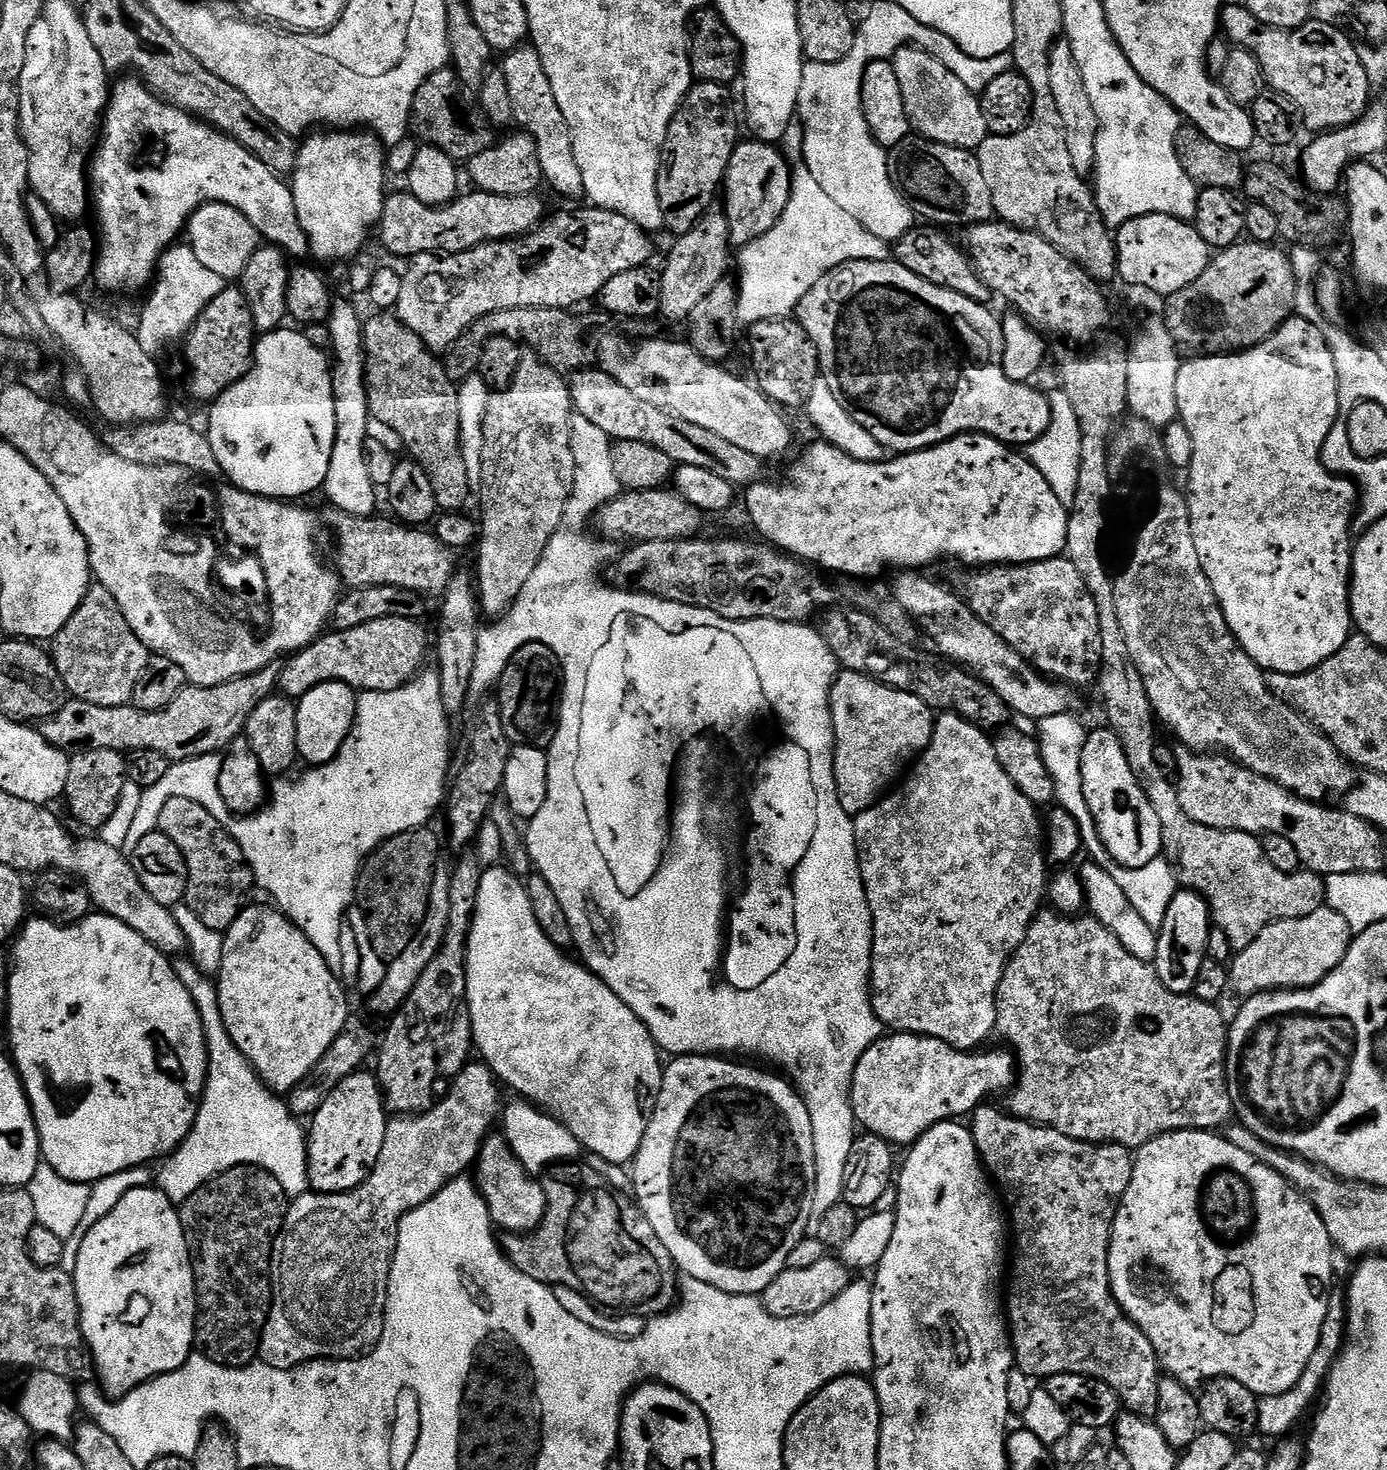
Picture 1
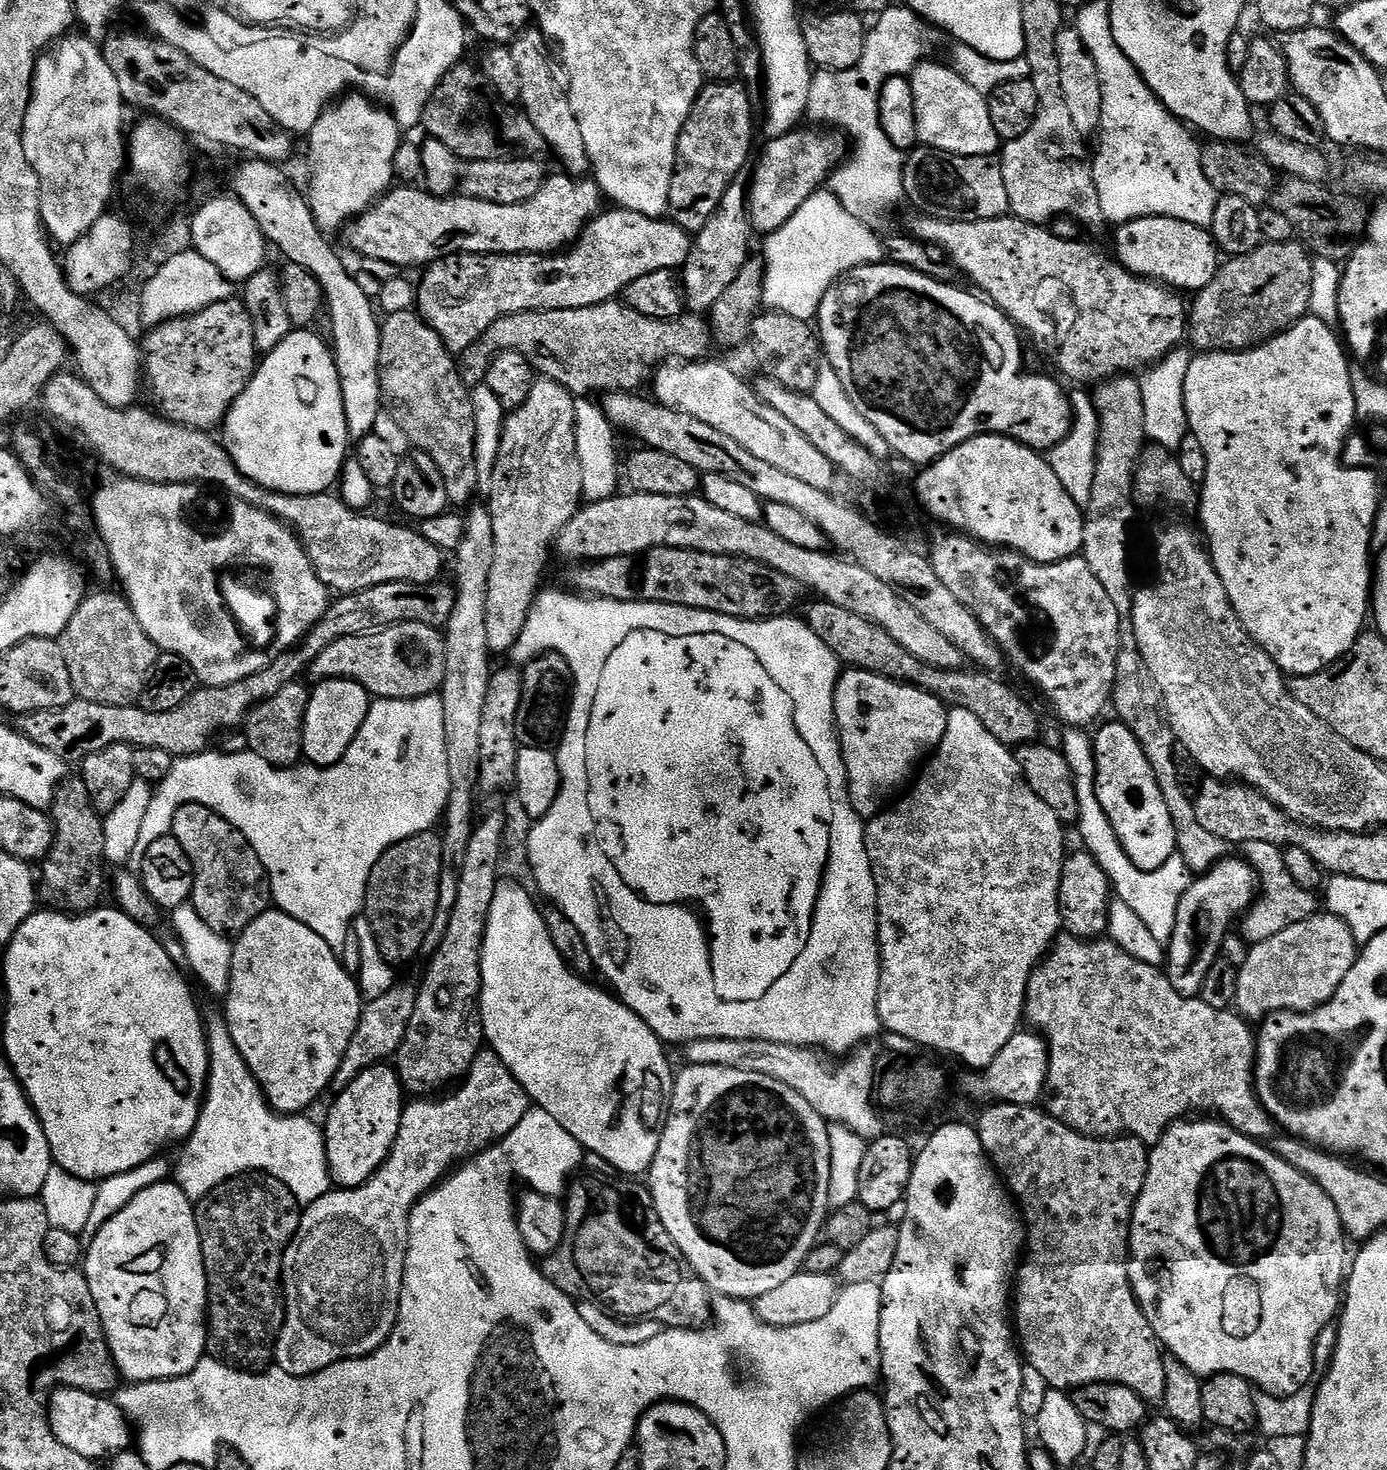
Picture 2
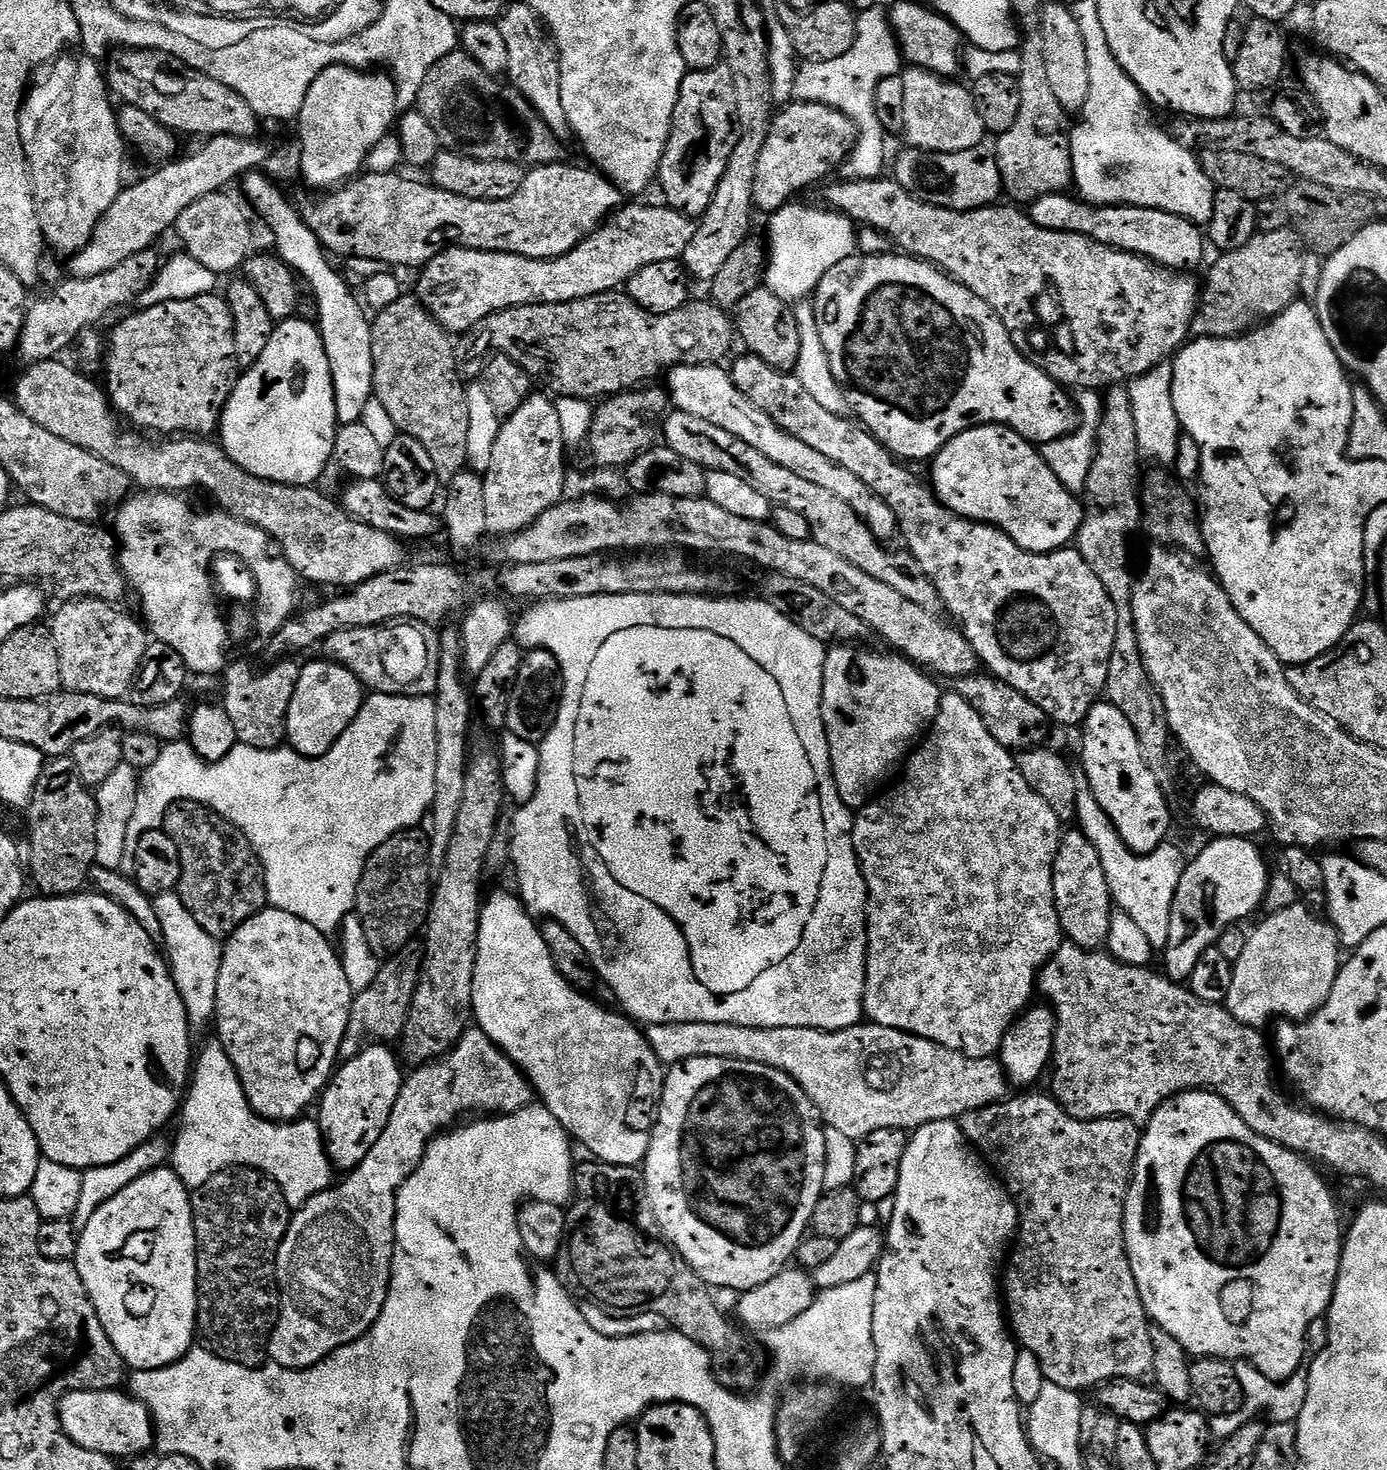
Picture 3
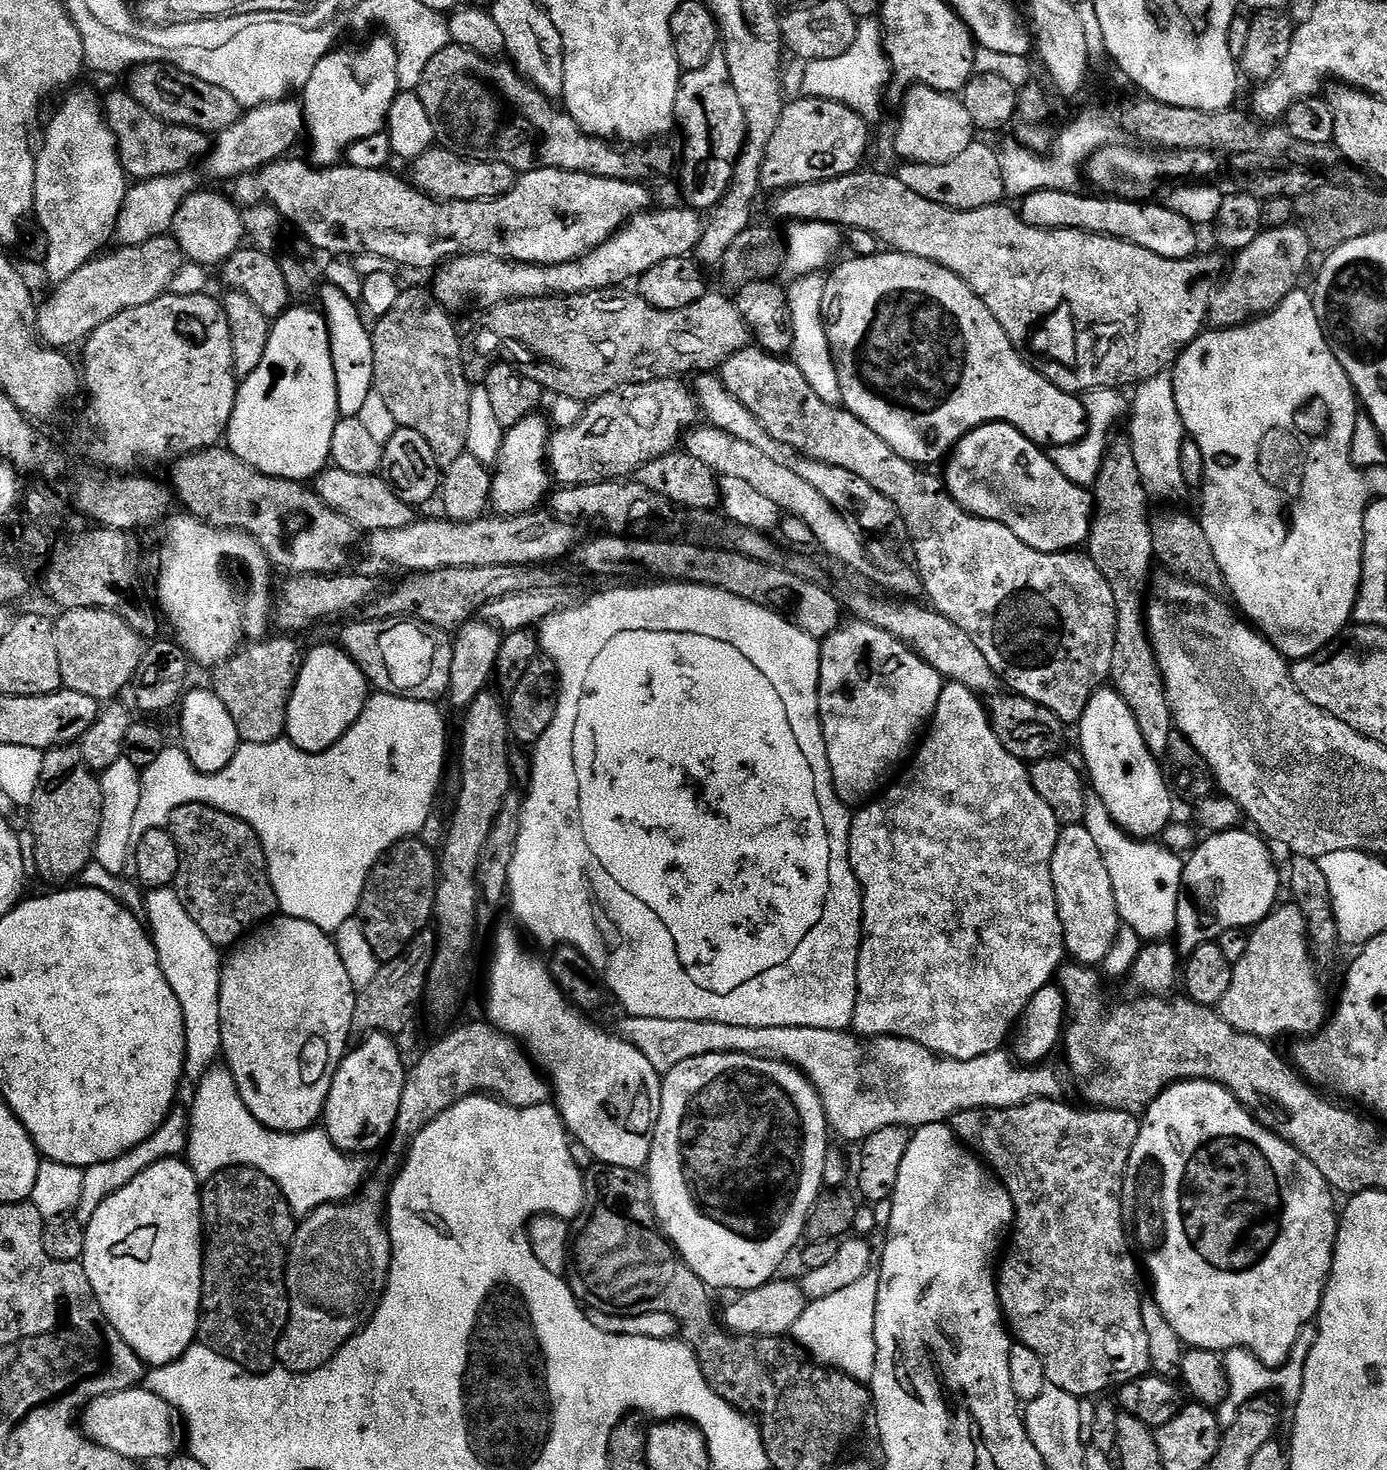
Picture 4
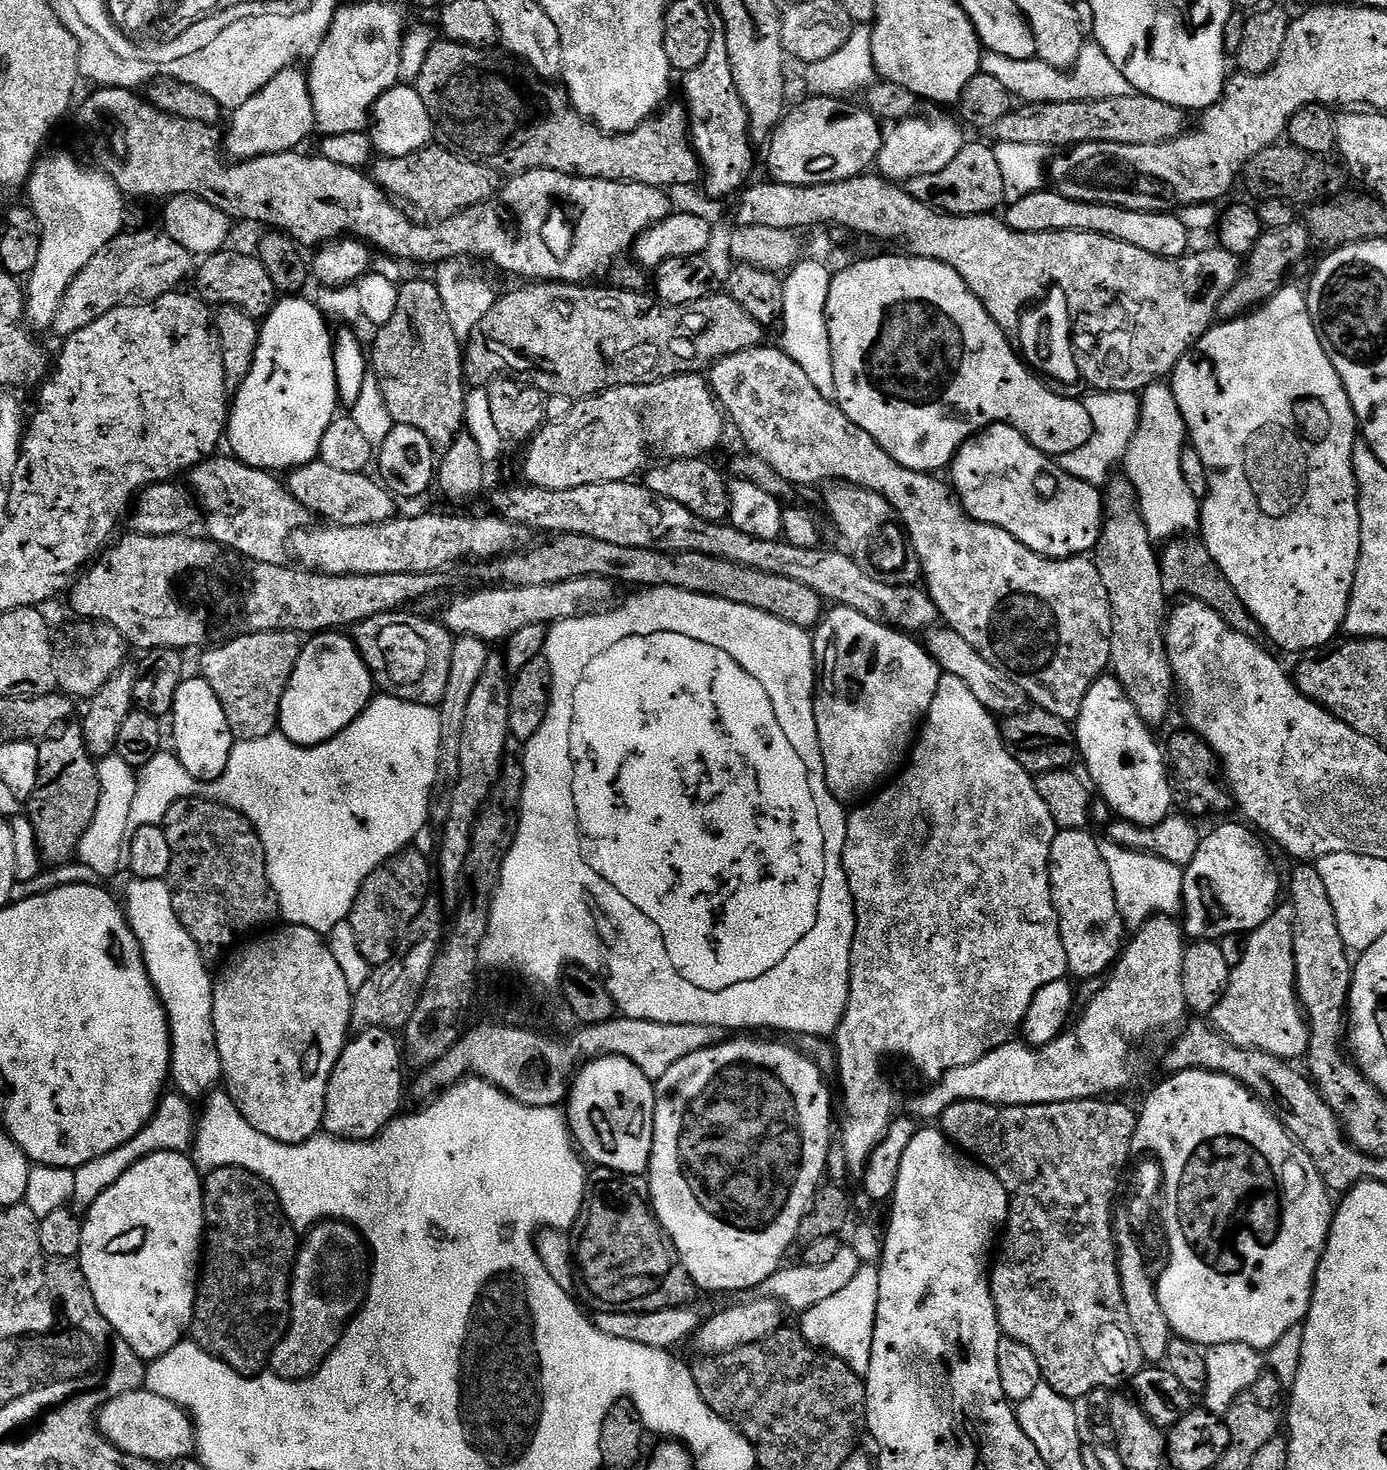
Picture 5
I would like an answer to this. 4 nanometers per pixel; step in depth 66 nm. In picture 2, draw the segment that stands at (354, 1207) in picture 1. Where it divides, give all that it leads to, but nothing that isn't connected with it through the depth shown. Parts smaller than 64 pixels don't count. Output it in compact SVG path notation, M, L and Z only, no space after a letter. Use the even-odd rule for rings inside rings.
M491 1054L479 1056L469 1063L459 1081L461 1084L453 1092L437 1100L416 1098L413 1104L403 1105L398 1117L400 1129L396 1132L396 1141L393 1144L391 1141L384 1161L364 1184L336 1190L340 1192L329 1190L305 1207L309 1208L301 1214L300 1225L292 1241L289 1239L285 1243L278 1261L282 1308L288 1311L280 1328L280 1337L276 1340L275 1367L279 1371L291 1376L310 1376L313 1372L329 1368L337 1360L347 1360L353 1355L352 1347L371 1330L384 1304L384 1287L388 1284L388 1252L384 1247L392 1236L392 1223L400 1215L403 1217L453 1167L454 1160L461 1161L466 1152L473 1151L471 1148L479 1140L499 1137L500 1128L507 1129L513 1121L518 1122L530 1111L528 1096L503 1064Z

